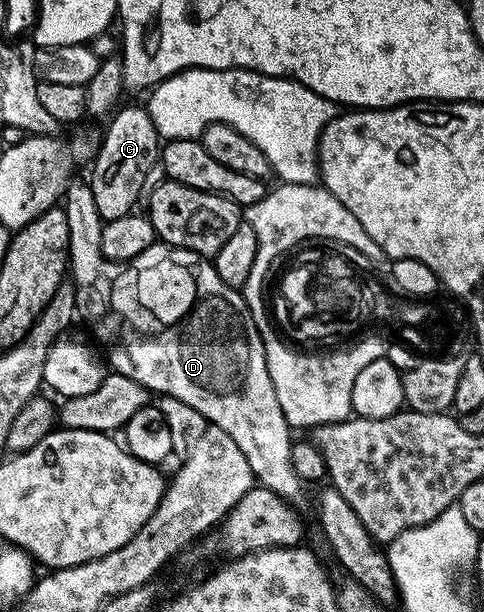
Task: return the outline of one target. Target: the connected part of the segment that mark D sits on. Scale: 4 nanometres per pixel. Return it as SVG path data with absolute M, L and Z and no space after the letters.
M90 195L71 197L69 196L63 202L62 208L66 215L66 223L70 223L68 264L70 266L70 280L76 286L76 308L82 321L84 317L85 323L92 328L93 335L104 344L104 349L108 352L108 355L106 354L107 364L115 372L134 379L140 386L153 394L173 397L182 403L186 403L186 407L194 407L194 411L201 413L209 425L218 426L222 431L226 431L226 435L230 435L230 439L234 439L234 443L238 443L242 455L246 455L246 463L250 463L250 471L253 478L263 488L274 491L279 497L285 499L293 499L292 497L298 496L300 488L302 488L302 482L290 463L290 447L294 437L294 434L292 434L293 430L289 426L286 415L282 415L282 407L278 407L278 395L274 395L274 383L270 379L270 371L266 367L264 340L254 323L251 311L248 310L248 304L243 292L226 287L226 283L222 283L222 279L218 279L216 266L209 258L199 257L194 251L175 249L173 245L157 243L146 247L146 251L142 251L142 255L134 255L134 259L129 261L109 261L107 255L102 251L104 221L101 218L98 207L94 203L94 199Z

